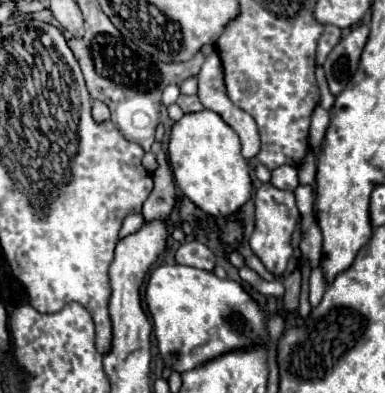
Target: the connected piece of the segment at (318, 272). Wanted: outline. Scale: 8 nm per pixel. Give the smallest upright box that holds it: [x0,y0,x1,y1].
[310,265,326,307]

